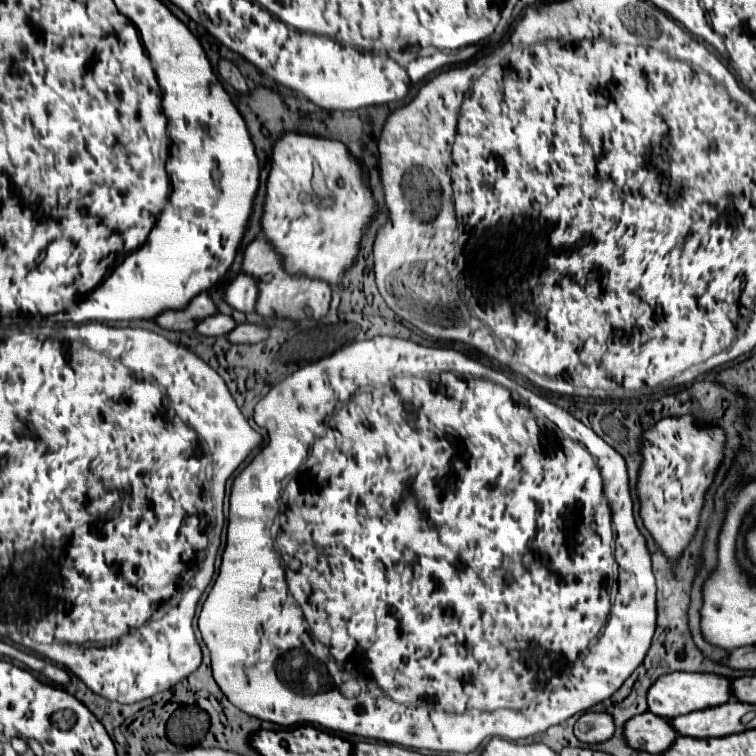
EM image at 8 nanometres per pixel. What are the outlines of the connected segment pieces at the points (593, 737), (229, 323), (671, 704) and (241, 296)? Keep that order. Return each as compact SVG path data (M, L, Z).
M587 712L575 724L577 740L585 744L599 744L613 734L613 720L605 712Z
M213 314L213 316L207 316L205 320L197 322L195 332L203 334L203 336L225 336L227 332L231 332L231 328L235 328L235 320L231 316Z
M671 672L671 674L665 674L659 680L655 680L655 684L649 688L647 706L649 706L649 712L653 712L655 716L675 718L675 716L689 714L695 710L705 710L705 708L711 708L717 704L725 704L731 698L731 692L727 692L727 688L731 688L731 682L723 676Z
M237 274L225 288L225 302L239 310L239 312L253 312L255 310L255 280L251 280L249 276L243 276L243 274Z

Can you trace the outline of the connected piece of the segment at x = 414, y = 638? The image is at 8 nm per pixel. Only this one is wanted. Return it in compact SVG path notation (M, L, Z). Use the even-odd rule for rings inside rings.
M375 336L375 338L371 338L371 340L363 340L363 342L353 342L353 344L349 344L349 346L345 346L345 348L341 348L341 350L337 350L337 352L335 352L335 354L331 354L331 356L327 356L327 358L321 358L321 360L317 360L317 362L313 362L313 364L307 364L307 366L303 366L303 368L301 368L301 370L297 370L297 372L295 372L295 374L291 374L291 376L287 376L287 378L285 378L285 380L283 380L283 382L281 382L281 384L277 384L277 386L273 386L273 388L271 388L271 390L269 390L269 394L267 394L267 396L265 396L265 398L261 398L261 400L259 400L259 404L257 404L257 406L255 406L255 416L253 416L253 420L255 420L255 422L257 422L257 426L261 426L261 428L265 428L265 430L267 430L267 436L269 436L269 440L271 440L271 442L269 442L269 444L267 444L267 446L263 446L263 450L261 450L261 452L259 452L259 454L257 454L257 456L255 456L255 458L253 458L253 462L251 462L251 464L249 464L249 466L247 466L247 468L245 468L245 470L243 470L243 472L241 472L241 474L239 474L239 476L237 476L237 478L235 478L235 482L233 482L233 488L231 488L231 508L229 508L229 528L227 528L227 546L225 546L225 550L223 550L223 562L221 562L221 568L219 568L219 576L217 576L217 580L215 580L215 584L213 584L213 588L211 588L211 592L209 592L209 598L207 598L207 602L205 602L205 604L203 604L203 608L201 608L201 614L199 614L199 630L201 630L201 636L203 636L203 640L205 640L205 644L207 644L207 648L209 648L209 652L211 652L211 668L213 668L213 676L215 676L215 682L217 682L217 684L219 684L219 688L221 688L221 690L223 690L223 694L225 694L225 696L227 696L227 698L229 698L229 702L231 702L231 704L235 704L235 706L237 706L237 708L239 708L239 710L243 710L243 712L245 712L245 714L249 714L249 716L255 716L255 718L259 718L259 720L267 720L267 722L275 722L275 724L279 724L279 726L293 726L293 724L319 724L319 726L323 726L323 728L327 728L327 730L333 730L333 732L343 732L343 734L353 734L353 736L363 736L363 738L375 738L375 740L383 740L383 742L389 742L389 744L399 744L399 746L405 746L405 748L415 748L415 750L433 750L433 752L443 752L443 754L449 754L449 752L461 752L461 754L467 754L467 752L473 752L473 750L477 750L477 748L479 748L479 746L481 746L481 742L483 742L483 740L485 740L485 738L491 738L491 739L490 739L490 740L489 740L489 741L488 741L488 743L487 743L487 744L489 744L489 742L491 742L491 740L493 740L493 738L507 738L507 740L511 740L511 742L519 742L519 744L543 744L543 742L541 742L541 740L539 740L539 738L541 738L541 736L543 736L543 734L545 734L545 730L547 730L547 728L551 728L551 726L555 726L555 724L561 724L561 722L565 722L565 720L567 720L567 718L571 718L571 716L573 716L573 714L577 714L577 712L585 712L585 710L589 710L589 708L591 708L591 706L595 706L595 704L599 704L599 702L603 702L603 700L607 700L607 698L611 698L611 694L613 694L613 692L617 692L617 690L619 690L619 688L621 688L621 686L623 686L623 682L625 682L625 680L627 680L627 678L629 678L629 676L631 676L631 674L633 674L633 670L635 670L635 668L637 668L637 666L639 666L639 664L641 664L641 662L643 662L643 658L645 658L645 654L647 654L647 650L649 650L649 646L651 646L651 638L653 638L653 632L655 632L655 620L657 620L657 606L655 606L655 592L657 592L657 586L655 586L655 576L653 576L653 572L651 572L651 554L649 554L649 550L647 550L647 542L645 542L645 538L643 538L643 534L641 534L641 532L639 532L639 528L637 528L637 524L635 524L635 520L633 520L633 500L631 500L631 496L629 496L629 476L627 476L627 464L625 464L625 460L623 460L623 456L621 456L621 454L619 454L619 452L617 452L617 450L615 450L615 448L611 448L611 446L609 446L609 444L607 444L607 442L605 442L605 440L603 440L603 438L601 438L601 436L597 436L597 434L595 434L595 432L593 432L593 430L591 430L591 428L587 428L587 426L585 426L585 424L583 424L583 423L582 423L582 422L579 422L579 420L575 420L575 418L573 418L573 415L572 415L572 414L571 414L571 413L570 413L570 412L568 412L568 411L566 411L566 410L564 410L564 409L562 409L562 408L561 408L561 407L559 407L559 406L557 406L557 405L556 405L556 404L554 404L554 403L552 403L552 402L551 402L551 401L550 401L550 400L548 400L548 399L547 399L547 398L546 398L546 397L544 397L544 396L543 396L543 395L540 395L540 394L537 394L537 393L535 393L535 392L533 392L533 391L531 391L531 390L529 390L529 389L528 389L528 388L525 388L525 387L523 387L523 386L519 386L519 384L515 384L515 382L513 382L513 380L512 380L512 379L511 379L511 378L509 378L509 377L508 377L508 376L507 376L507 374L505 374L505 373L504 373L504 372L502 372L502 371L499 371L499 370L496 370L496 369L494 369L494 368L492 368L492 367L489 367L489 366L486 366L486 365L484 365L484 364L483 364L483 363L481 363L481 362L479 362L479 360L477 360L477 359L476 359L476 358L473 358L473 357L470 357L470 356L469 356L469 355L467 355L467 354L461 354L461 352L460 352L460 351L457 351L457 350L455 350L455 349L454 349L454 348L427 348L427 346L421 346L421 344L415 344L415 342L411 342L411 340L401 340L401 338L395 338L395 336ZM289 474L291 474L291 478L289 478L289 482L287 482L287 486L285 486L285 490L283 490L283 494L281 494L281 488L283 488L283 480L285 480L285 478L287 478L287 476L289 476ZM277 510L279 510L279 518L281 518L281 530L279 530L279 536L277 536L277 540L275 540L275 544L277 544L277 550L279 550L279 554L281 554L281 558L283 558L283 564L285 564L285 570L283 570L283 566L281 566L281 560L279 560L279 554L277 554L277 552L275 552L275 548L273 548L273 540L271 540L271 534L269 534L269 530L271 530L271 524L273 524L273 520L275 520L275 512L277 512ZM611 526L615 526L615 528L617 528L617 536L615 536L615 554L613 554L613 550L611 550ZM335 544L339 544L339 550L337 550L337 552L335 552L335 550L333 550L333 546L335 546ZM349 678L355 678L355 680L359 680L359 682L361 682L361 684L363 684L363 690L361 690L361 694L359 694L359 696L357 696L357 698L345 698L345 696L343 696L343 694L341 694L341 692L339 692L339 686L341 686L341 684L343 684L343 682L345 682L345 680L349 680Z

